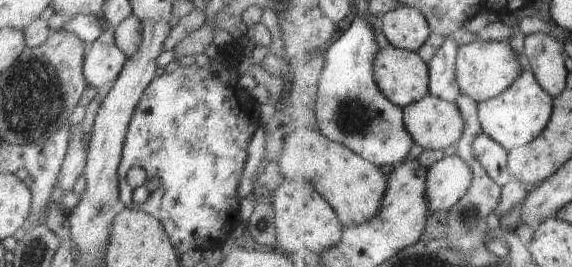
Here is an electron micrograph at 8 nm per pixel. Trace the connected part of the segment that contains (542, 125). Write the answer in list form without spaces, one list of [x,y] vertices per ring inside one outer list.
[[[521,30],[516,32],[511,42],[522,59],[522,76],[505,93],[492,100],[479,103],[479,118],[483,132],[489,134],[490,138],[496,142],[502,143],[502,146],[506,146],[509,151],[529,145],[536,138],[541,137],[546,129],[550,128],[555,111],[555,97],[538,80],[526,53],[526,37]]]

